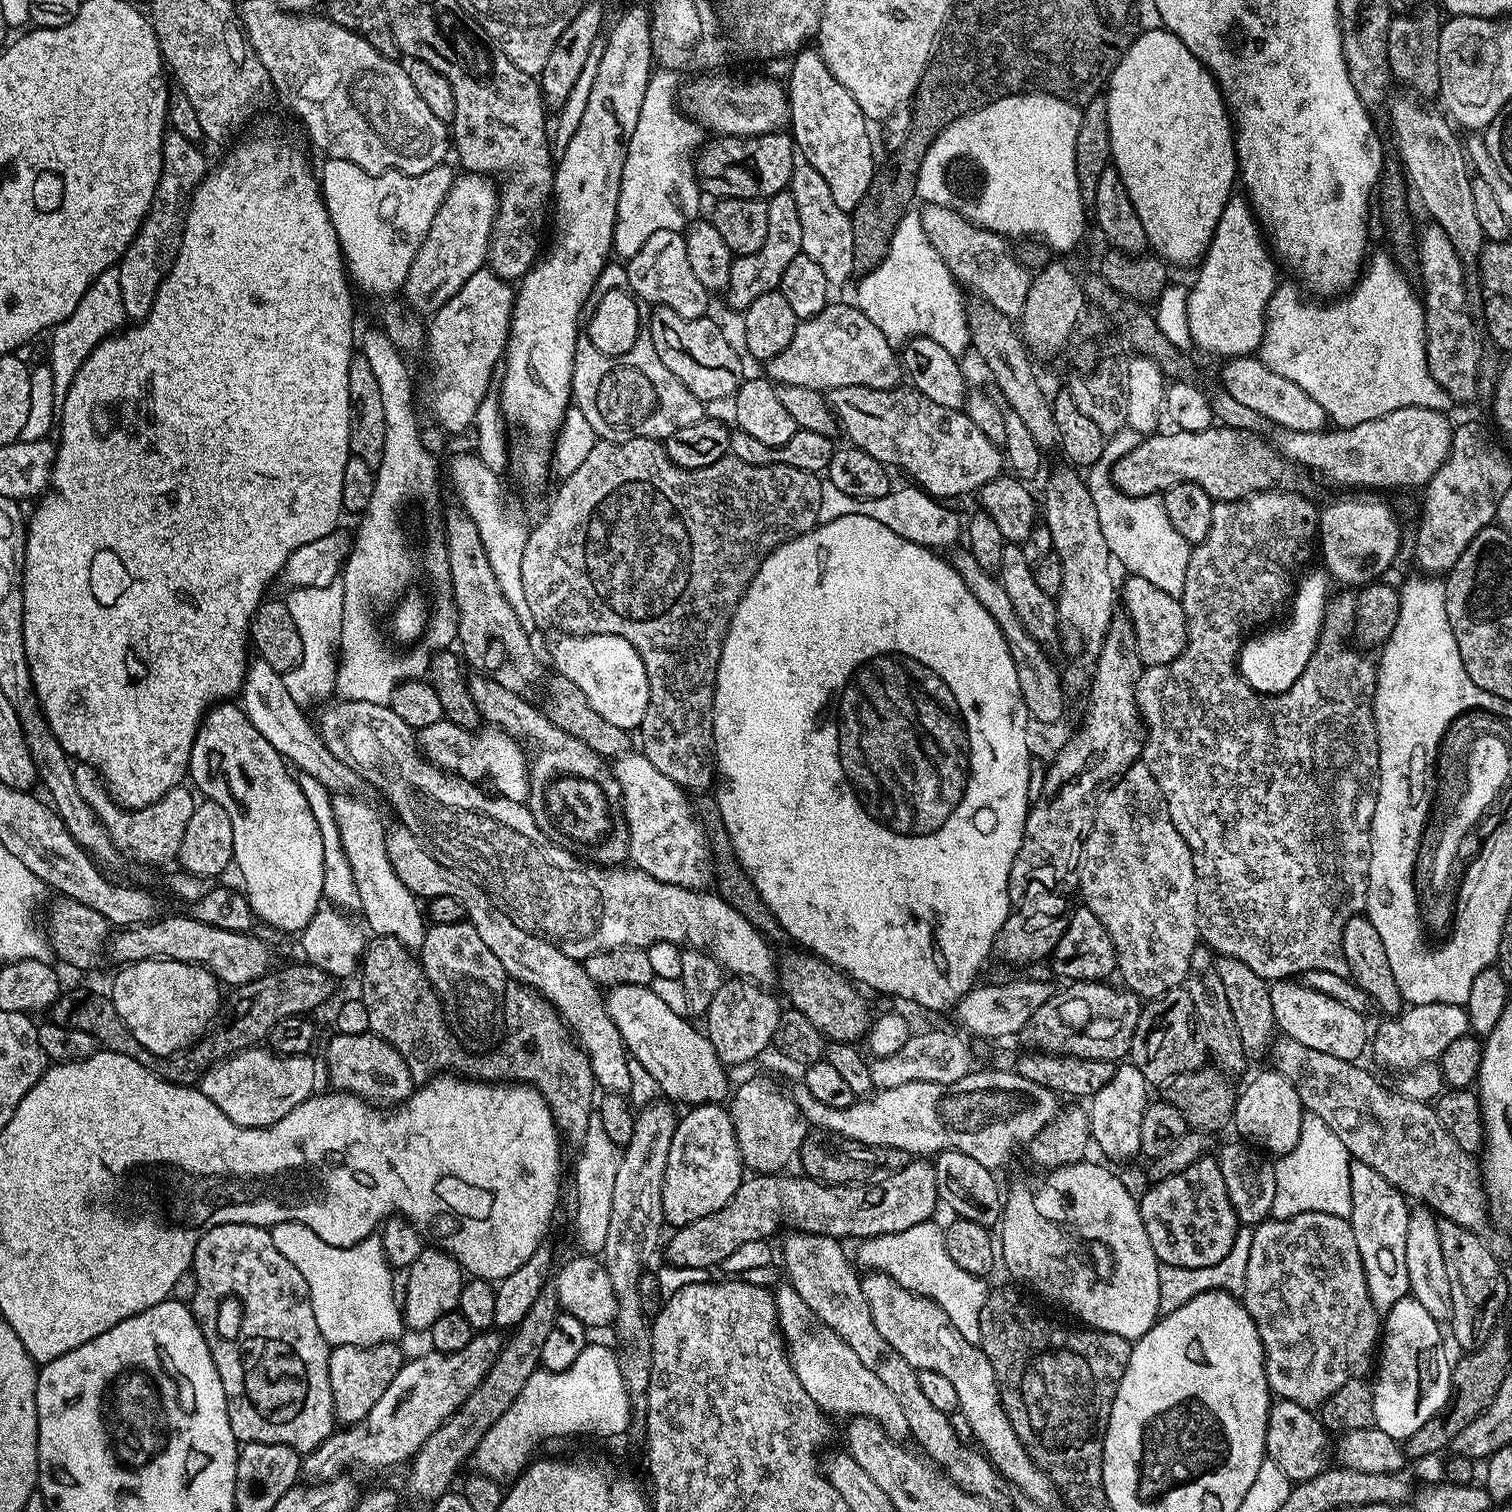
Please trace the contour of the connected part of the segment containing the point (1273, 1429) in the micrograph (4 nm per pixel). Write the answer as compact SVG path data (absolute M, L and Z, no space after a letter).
M1277 1399L1268 1412L1267 1459L1273 1460L1293 1482L1314 1478L1329 1467L1330 1444L1328 1448L1328 1437L1330 1437L1329 1433L1321 1423L1321 1417L1315 1411L1304 1408L1298 1402Z

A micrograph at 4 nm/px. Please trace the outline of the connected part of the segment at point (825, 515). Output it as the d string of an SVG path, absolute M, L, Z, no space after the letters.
M824 482L821 483L820 489L822 490L822 498L820 499L820 505L818 506L818 521L820 524L828 524L832 520L837 520L838 518L846 518L846 514L866 514L866 518L874 518L874 522L882 522L882 526L890 526L890 530L894 530L898 533L902 538L906 538L910 542L914 542L915 544L922 544L925 548L931 548L933 550L945 550L944 548L951 549L956 539L961 539L962 536L962 520L960 524L960 520L955 516L954 513L951 512L950 509L947 508L947 503L941 502L937 497L928 495L927 492L924 491L923 488L919 486L911 486L912 488L900 488L897 487L895 490L886 493L882 498L874 498L873 500L859 500L858 498L850 498L850 494L842 494L842 490L838 490L838 486L834 486L833 484Z

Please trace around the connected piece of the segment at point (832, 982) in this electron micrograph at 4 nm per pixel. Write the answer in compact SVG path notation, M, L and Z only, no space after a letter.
M797 952L781 959L778 982L791 1004L791 1009L806 1015L819 1032L835 1043L857 1043L869 1030L872 1015L860 991L851 979L830 963L809 952Z

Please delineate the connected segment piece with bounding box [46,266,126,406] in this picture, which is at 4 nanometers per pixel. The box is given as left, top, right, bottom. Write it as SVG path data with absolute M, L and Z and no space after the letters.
M119 267L107 268L82 294L82 302L61 324L51 329L52 345L48 348L46 363L52 377L54 378L54 402L62 405L66 402L66 394L70 390L70 382L74 382L74 374L86 362L90 353L100 345L100 343L110 336L115 336L117 332L125 327L126 317L122 306L122 286L118 283Z

